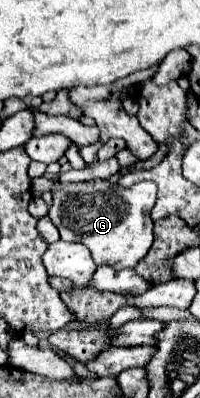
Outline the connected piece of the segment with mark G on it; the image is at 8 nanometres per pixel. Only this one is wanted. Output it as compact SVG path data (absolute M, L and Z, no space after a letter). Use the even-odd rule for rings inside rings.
M99 182L57 184L53 188L53 204L49 216L59 228L61 240L85 244L97 264L111 264L115 268L133 268L153 244L153 220L149 216L155 204L157 186L149 182L131 188L111 186Z

